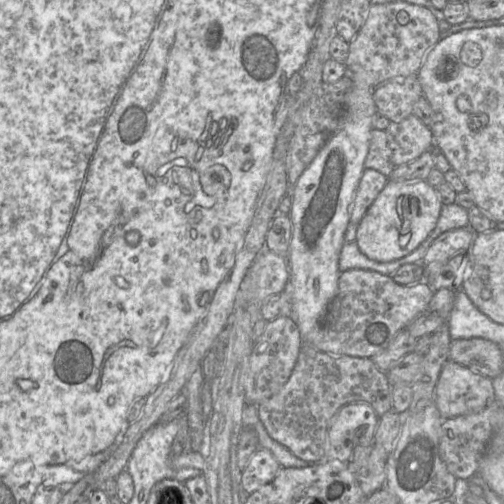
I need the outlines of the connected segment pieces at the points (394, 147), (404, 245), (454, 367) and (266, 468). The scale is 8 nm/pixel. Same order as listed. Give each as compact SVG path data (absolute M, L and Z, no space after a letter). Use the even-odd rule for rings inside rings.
M413 114L400 122L390 122L385 132L394 167L418 158L427 150L435 149L430 128Z
M424 181L386 182L369 207L356 231L355 243L373 261L389 262L414 251L436 227L443 204L435 187Z
M447 360L435 390L435 404L444 420L476 413L494 402L492 379Z
M259 448L242 472L243 488L247 493L252 494L270 483L281 468L279 461L268 449Z

